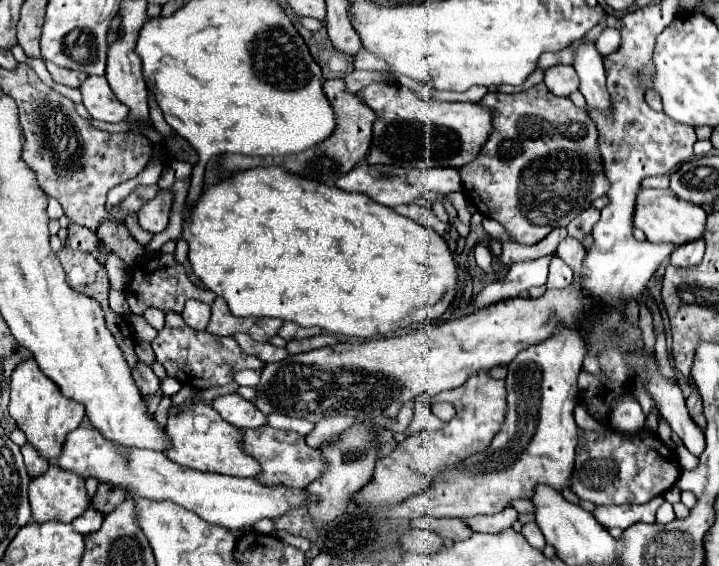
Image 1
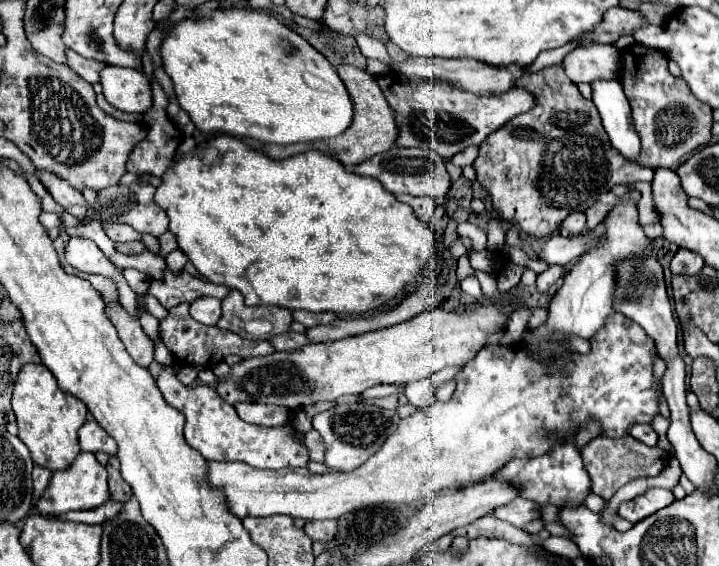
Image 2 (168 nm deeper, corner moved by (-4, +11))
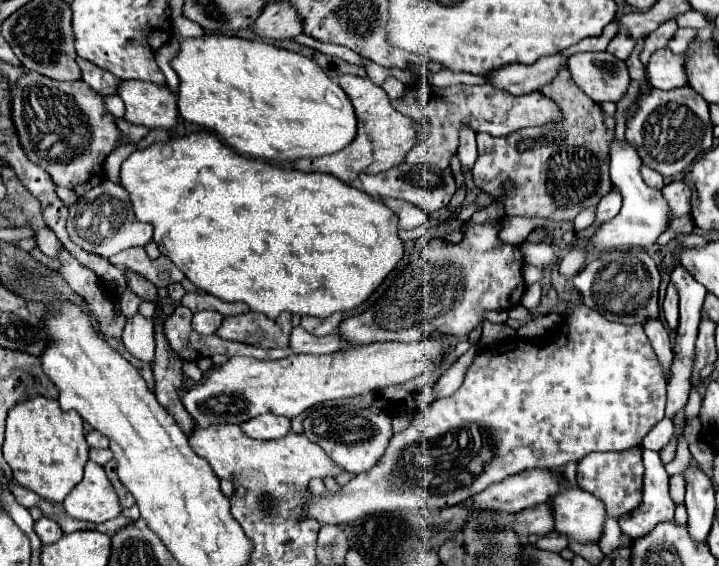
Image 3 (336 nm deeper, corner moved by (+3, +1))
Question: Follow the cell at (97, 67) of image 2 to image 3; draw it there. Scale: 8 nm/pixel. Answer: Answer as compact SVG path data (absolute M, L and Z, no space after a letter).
M77 57L77 65L81 67L81 81L85 81L93 91L97 91L99 95L115 95L119 79L113 73L101 67L93 67L93 63L87 63L85 59L79 57Z

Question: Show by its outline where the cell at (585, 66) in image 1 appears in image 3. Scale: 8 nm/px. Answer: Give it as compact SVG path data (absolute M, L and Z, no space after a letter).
M613 137L609 143L609 157L611 157L611 181L615 189L623 195L623 207L617 217L603 223L595 235L589 239L589 249L595 253L611 251L611 249L625 249L625 247L651 247L657 237L669 227L667 223L667 203L663 195L651 187L645 185L641 179L641 157L637 155L637 149L625 141L619 141Z

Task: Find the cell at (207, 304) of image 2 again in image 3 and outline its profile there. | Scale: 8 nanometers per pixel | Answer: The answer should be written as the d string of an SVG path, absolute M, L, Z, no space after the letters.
M201 311L193 315L193 329L201 335L211 335L219 329L223 315L217 311Z

